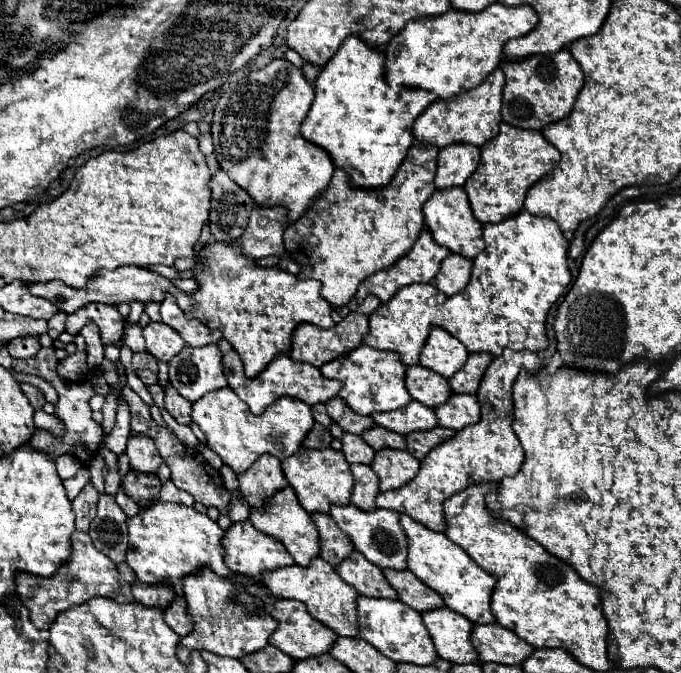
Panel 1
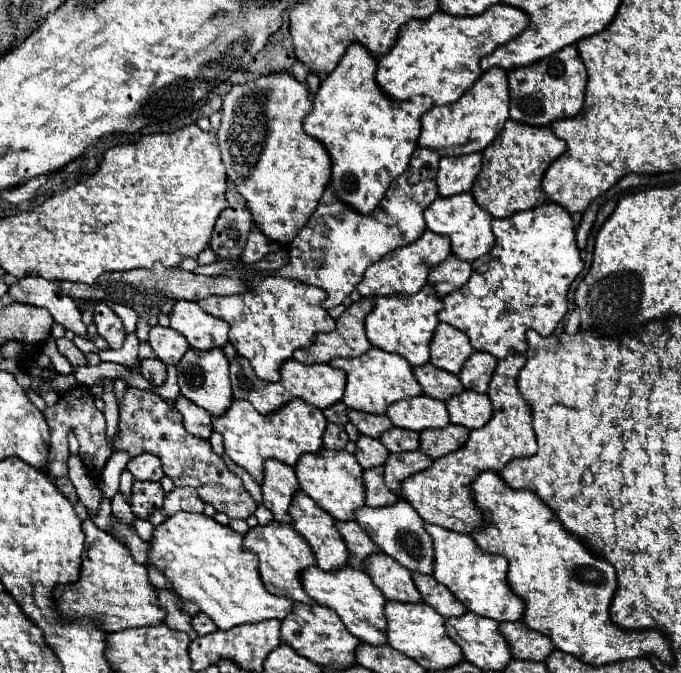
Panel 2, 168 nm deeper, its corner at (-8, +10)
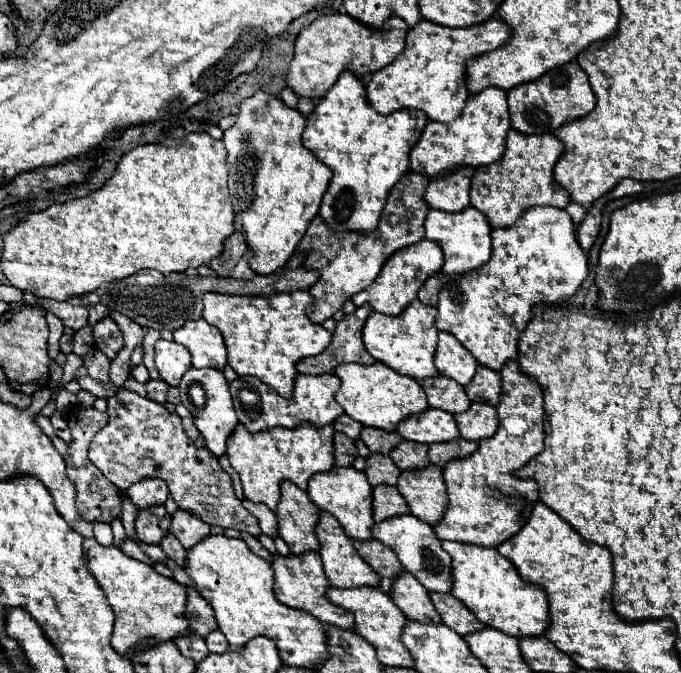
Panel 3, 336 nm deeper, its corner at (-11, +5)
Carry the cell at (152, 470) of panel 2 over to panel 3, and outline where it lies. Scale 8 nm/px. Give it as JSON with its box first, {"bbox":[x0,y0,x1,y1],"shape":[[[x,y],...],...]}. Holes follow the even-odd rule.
{"bbox":[125,479,169,509],"shape":[[[145,479],[135,485],[131,485],[125,495],[131,499],[131,503],[139,509],[149,509],[153,505],[163,505],[169,497],[167,483],[163,479]]]}

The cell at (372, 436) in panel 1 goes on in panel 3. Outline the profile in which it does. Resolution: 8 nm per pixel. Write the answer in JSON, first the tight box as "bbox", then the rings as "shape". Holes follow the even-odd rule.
{"bbox":[389,441,429,471],"shape":[[[403,441],[403,443],[399,443],[399,447],[395,447],[395,451],[391,451],[389,457],[395,461],[395,465],[401,471],[415,471],[415,469],[423,469],[429,465],[427,451],[429,451],[429,447],[423,443]]]}

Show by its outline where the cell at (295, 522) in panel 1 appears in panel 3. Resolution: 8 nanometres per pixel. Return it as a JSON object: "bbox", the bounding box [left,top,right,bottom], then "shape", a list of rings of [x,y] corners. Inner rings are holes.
{"bbox":[317,513,379,587],"shape":[[[321,513],[321,521],[317,527],[317,537],[321,543],[319,555],[323,559],[325,575],[329,577],[333,587],[377,587],[379,573],[375,573],[355,551],[353,539],[345,535],[339,521],[333,519],[331,513]]]}

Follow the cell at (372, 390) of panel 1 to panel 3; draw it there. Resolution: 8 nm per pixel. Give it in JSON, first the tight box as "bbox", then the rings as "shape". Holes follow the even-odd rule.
{"bbox":[335,363,429,433],"shape":[[[345,363],[335,369],[335,375],[341,379],[341,387],[335,393],[337,403],[345,409],[345,413],[351,419],[359,421],[365,427],[375,427],[391,433],[403,419],[429,409],[423,389],[415,379],[389,371],[389,367],[383,367],[379,363],[373,365]]]}

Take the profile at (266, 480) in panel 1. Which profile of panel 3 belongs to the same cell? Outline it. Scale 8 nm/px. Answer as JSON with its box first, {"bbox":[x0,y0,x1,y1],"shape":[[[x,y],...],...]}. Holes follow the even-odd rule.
{"bbox":[277,481,321,555],"shape":[[[289,481],[281,485],[281,501],[277,505],[279,535],[293,555],[319,551],[319,539],[315,535],[319,515],[321,509],[305,491]]]}

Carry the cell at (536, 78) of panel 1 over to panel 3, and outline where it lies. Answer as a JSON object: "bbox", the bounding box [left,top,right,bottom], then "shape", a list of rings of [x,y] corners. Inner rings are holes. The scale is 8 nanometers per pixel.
{"bbox":[507,61,597,135],"shape":[[[571,61],[563,67],[547,71],[543,77],[539,77],[533,83],[513,87],[507,93],[507,101],[509,101],[509,113],[511,113],[511,127],[515,131],[525,135],[543,135],[543,133],[555,131],[567,121],[587,115],[589,111],[593,111],[597,99],[589,85],[587,73],[579,67],[577,61]]]}

